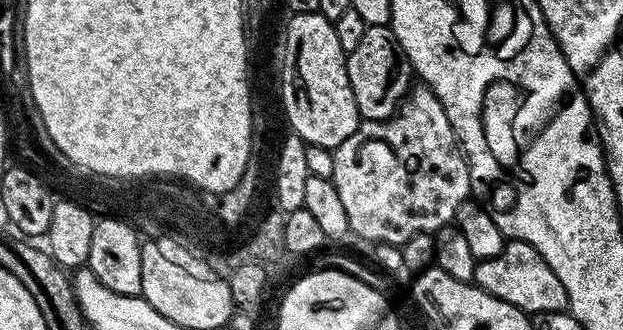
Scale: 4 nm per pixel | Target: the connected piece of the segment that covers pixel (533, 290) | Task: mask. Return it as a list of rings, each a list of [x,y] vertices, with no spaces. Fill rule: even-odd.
[[[509,239],[502,254],[479,261],[474,282],[486,290],[486,294],[494,294],[494,298],[502,298],[502,302],[510,302],[510,306],[518,306],[518,310],[529,314],[563,312],[568,308],[566,286],[562,286],[561,280],[554,270],[550,270],[546,258],[538,254],[536,247],[521,240]]]

